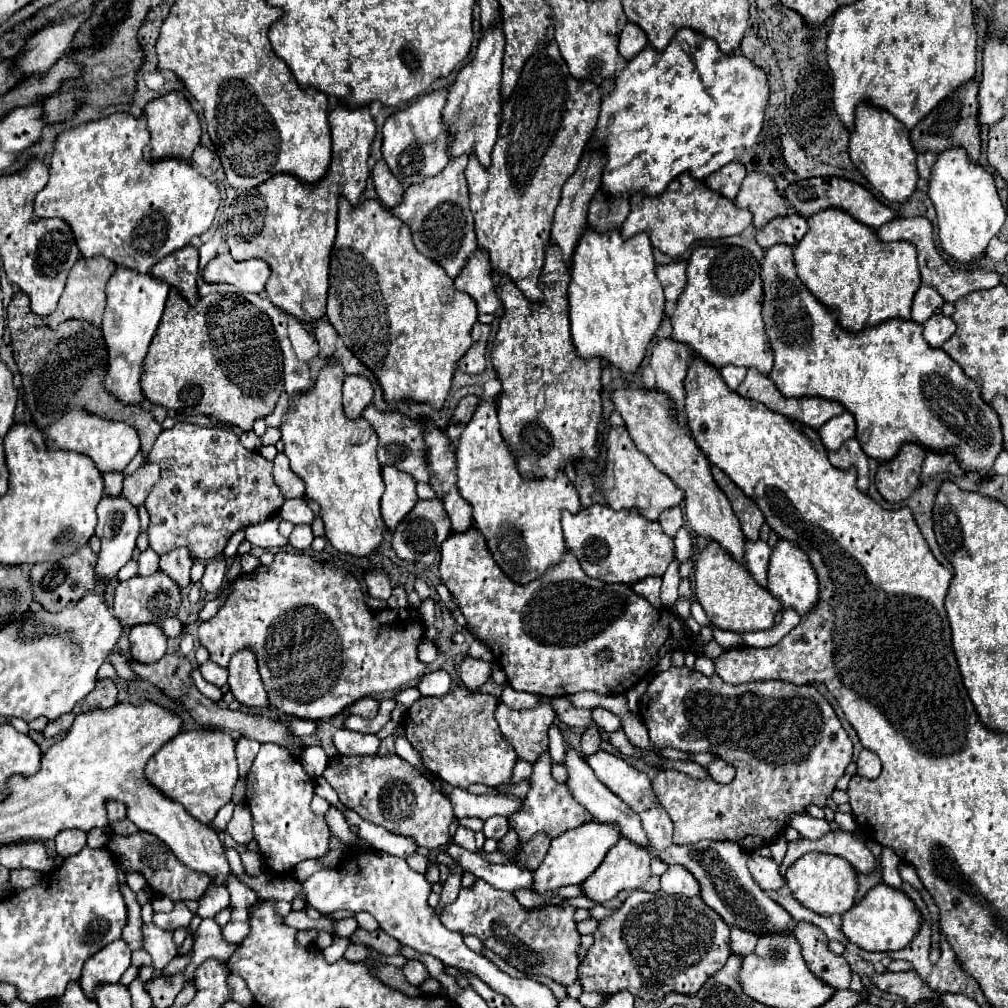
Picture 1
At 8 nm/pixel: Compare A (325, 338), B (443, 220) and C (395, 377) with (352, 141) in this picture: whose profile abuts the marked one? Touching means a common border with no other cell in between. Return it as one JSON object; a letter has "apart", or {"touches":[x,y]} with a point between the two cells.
{"A":{"touches":[316,319]},"B":"apart","C":{"touches":[333,244]}}

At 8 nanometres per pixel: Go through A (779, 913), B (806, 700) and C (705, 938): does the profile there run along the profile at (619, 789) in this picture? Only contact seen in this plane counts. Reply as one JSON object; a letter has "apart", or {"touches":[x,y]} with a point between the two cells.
{"A":{"touches":[664,849]},"B":{"touches":[667,815]},"C":"apart"}

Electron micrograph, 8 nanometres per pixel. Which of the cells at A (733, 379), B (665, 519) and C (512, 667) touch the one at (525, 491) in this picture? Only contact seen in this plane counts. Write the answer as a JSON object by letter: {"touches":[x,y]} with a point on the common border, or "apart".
{"A":"apart","B":"apart","C":{"touches":[503,570]}}

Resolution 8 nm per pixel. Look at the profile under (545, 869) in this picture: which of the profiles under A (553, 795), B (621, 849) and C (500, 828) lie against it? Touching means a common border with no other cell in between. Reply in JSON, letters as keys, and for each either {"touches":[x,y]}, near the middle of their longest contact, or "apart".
{"A":{"touches":[571,828]},"B":{"touches":[603,860]},"C":"apart"}

